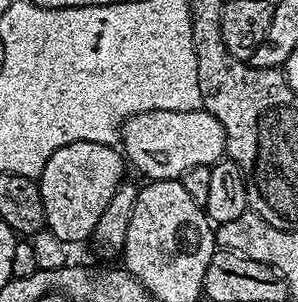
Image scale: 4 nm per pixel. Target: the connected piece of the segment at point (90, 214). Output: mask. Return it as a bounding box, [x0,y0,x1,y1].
[38,141,126,243]

